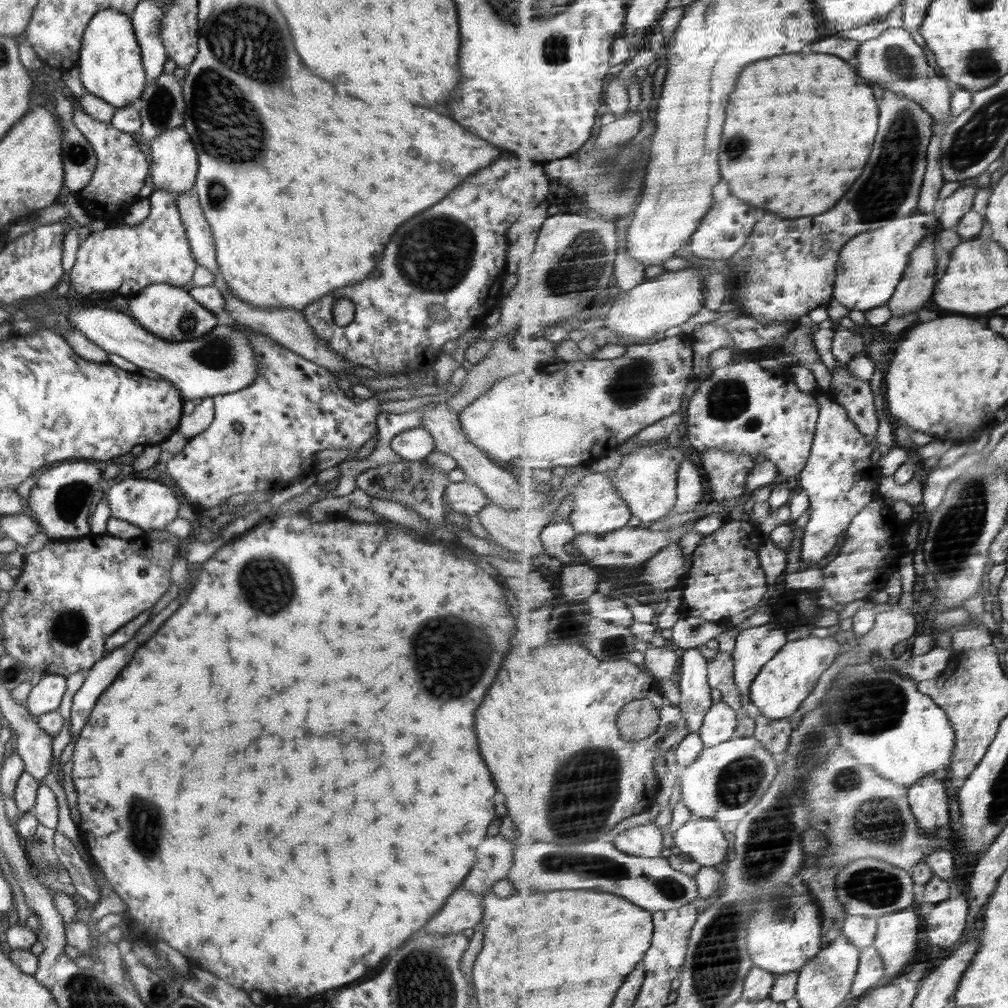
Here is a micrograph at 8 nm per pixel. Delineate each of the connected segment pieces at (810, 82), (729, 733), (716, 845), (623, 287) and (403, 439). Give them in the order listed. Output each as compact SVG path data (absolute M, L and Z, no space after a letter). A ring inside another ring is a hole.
M808 51L808 56L790 54L760 60L758 64L750 64L750 68L746 68L738 84L738 92L734 92L734 104L730 104L726 144L722 144L724 180L730 182L734 194L742 200L762 209L770 208L782 218L797 219L824 214L832 210L864 174L864 168L874 152L878 128L880 106L874 88L864 84L864 78L858 78L852 64L840 56ZM830 74L854 78L842 80L842 84L840 78L836 84L822 84L826 82L824 76ZM814 152L816 156L820 154L822 162L830 160L830 166L834 162L836 166L852 166L852 180L838 188L836 194L802 198L800 204L794 202L792 206L792 162L802 160L806 164L808 154L814 158Z
M723 700L715 703L710 712L706 714L702 728L698 730L705 745L708 748L714 748L732 740L741 724L742 715L731 704Z
M716 819L691 820L675 836L676 846L682 852L700 861L704 867L723 867L728 856L728 838Z
M620 217L615 220L619 241L621 242L617 267L615 268L617 292L628 292L640 287L648 280L647 266L629 253L627 238L631 224L630 222L624 222L624 220L626 220L625 217Z
M422 426L396 434L391 442L391 450L409 461L426 459L434 448L432 435Z

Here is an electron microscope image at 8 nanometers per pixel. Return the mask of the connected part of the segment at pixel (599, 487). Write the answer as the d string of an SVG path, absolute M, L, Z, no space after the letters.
M611 471L595 473L584 477L584 479L571 488L571 492L566 494L565 500L574 498L574 513L570 515L570 522L578 534L592 533L595 535L605 535L606 533L621 531L627 527L630 518L633 516L630 504L622 498L618 492L614 477Z

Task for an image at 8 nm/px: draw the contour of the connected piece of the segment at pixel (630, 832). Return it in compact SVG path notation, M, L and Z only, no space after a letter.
M655 823L632 827L613 840L624 852L636 856L650 856L662 858L667 855L664 846L664 831Z

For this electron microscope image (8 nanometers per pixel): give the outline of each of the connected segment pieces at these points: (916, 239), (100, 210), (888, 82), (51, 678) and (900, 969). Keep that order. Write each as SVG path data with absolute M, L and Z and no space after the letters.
M917 210L912 216L884 220L876 230L858 234L842 248L834 300L852 310L864 312L888 304L905 279L913 252L925 242L927 236L941 230L941 219L935 213Z
M73 99L73 123L94 149L97 163L88 186L76 192L79 203L93 219L105 221L118 210L124 214L140 196L140 189L149 174L149 163L137 141L129 133L113 127L111 121L102 122L92 118L83 110L77 99Z
M892 27L878 38L862 44L857 56L860 72L866 76L870 84L881 90L893 90L905 94L908 98L919 102L936 120L951 124L953 94L956 86L945 76L930 66L930 60L924 48L914 40L914 36L903 27Z
M57 674L43 676L38 684L32 687L25 707L35 718L46 712L58 710L66 688L66 678L63 676Z
M910 907L879 919L879 931L875 940L876 948L880 951L884 964L886 964L886 975L880 982L879 987L898 980L909 969L918 962L920 952L923 949L923 933L920 931L920 911L917 907Z

